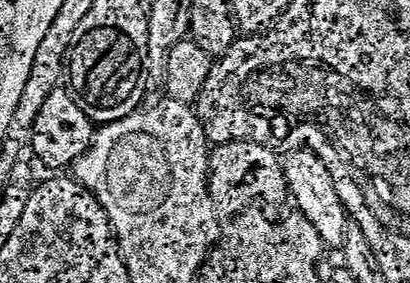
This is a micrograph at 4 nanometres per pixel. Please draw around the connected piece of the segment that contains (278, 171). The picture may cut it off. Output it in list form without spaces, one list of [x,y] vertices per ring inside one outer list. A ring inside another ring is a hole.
[[[219,143],[210,153],[210,200],[219,216],[238,217],[245,207],[258,203],[263,199],[266,203],[278,203],[287,198],[283,160],[271,148],[245,143]]]

